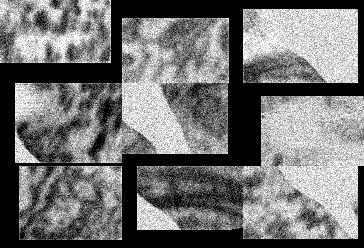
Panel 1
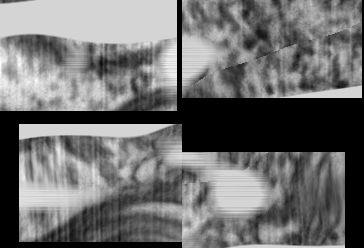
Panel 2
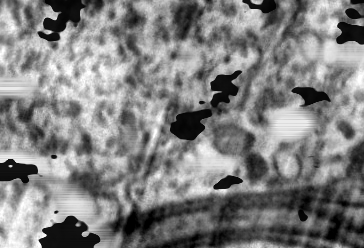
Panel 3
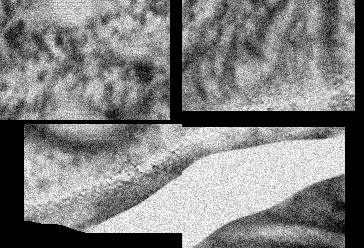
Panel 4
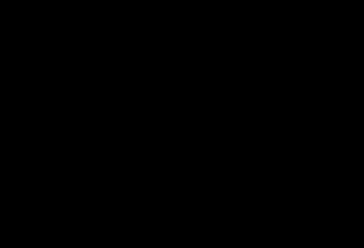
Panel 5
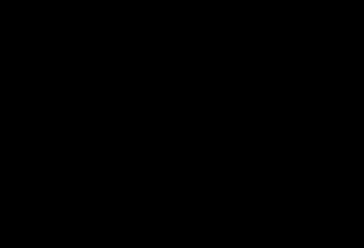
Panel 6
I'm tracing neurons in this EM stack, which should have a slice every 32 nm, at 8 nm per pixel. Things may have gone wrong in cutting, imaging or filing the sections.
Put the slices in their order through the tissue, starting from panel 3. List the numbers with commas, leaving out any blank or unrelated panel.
3, 1, 2, 4

